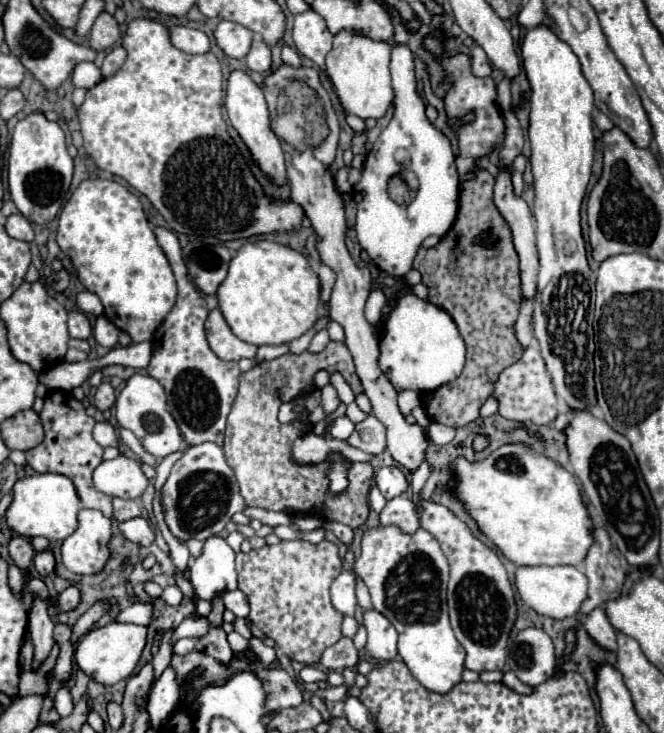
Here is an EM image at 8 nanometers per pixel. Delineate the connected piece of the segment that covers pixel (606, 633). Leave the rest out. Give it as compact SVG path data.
M594 608L586 620L584 620L584 630L588 632L588 636L604 650L608 652L616 652L616 630L612 628L612 624L606 618L604 608Z

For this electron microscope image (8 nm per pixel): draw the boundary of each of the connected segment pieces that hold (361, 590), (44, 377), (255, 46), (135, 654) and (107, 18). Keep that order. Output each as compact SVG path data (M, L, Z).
M356 578L356 596L358 596L358 604L362 606L362 610L368 610L368 608L372 608L372 602L370 602L368 588L366 588L366 584L364 584L360 578Z
M82 360L82 362L60 362L56 364L56 368L48 368L48 372L40 374L40 382L48 388L48 390L64 390L70 392L72 388L80 386L88 374L92 372L92 362Z
M256 38L250 46L250 52L246 54L246 66L254 72L266 72L270 70L272 62L270 62L270 48L268 44L264 44L260 38Z
M112 622L102 628L90 630L86 636L82 636L76 644L76 664L80 666L82 672L92 676L96 682L112 686L124 678L128 678L146 646L146 636L148 636L148 626L138 626L138 624L122 624L122 622Z
M102 12L90 30L90 46L94 50L108 50L120 40L120 36L122 32L116 18L108 12Z

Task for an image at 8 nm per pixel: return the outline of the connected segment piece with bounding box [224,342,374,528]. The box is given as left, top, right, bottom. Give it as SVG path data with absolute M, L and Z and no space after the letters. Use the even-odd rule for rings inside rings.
M330 342L322 352L312 354L312 352L302 352L302 354L284 354L280 358L268 360L268 362L260 362L256 364L252 370L242 372L240 376L240 392L234 400L232 412L228 416L228 424L226 424L226 440L224 440L224 454L228 460L228 466L234 470L236 480L240 484L240 492L246 500L248 506L260 506L266 510L276 510L276 512L286 512L286 514L322 514L324 520L336 520L342 522L346 526L352 528L360 528L370 512L368 506L368 490L372 484L372 466L370 462L354 462L350 464L348 470L348 488L336 496L328 494L328 486L330 486L330 478L328 478L328 470L330 470L330 462L324 464L298 464L292 458L292 444L298 436L304 436L306 432L312 430L312 424L304 424L304 422L290 422L290 424L282 424L278 420L278 410L284 402L292 402L312 390L316 390L314 386L314 376L318 370L326 370L328 374L340 372L344 376L344 380L350 384L354 394L362 394L362 384L360 378L356 376L354 370L354 362L352 356L346 348L344 342Z

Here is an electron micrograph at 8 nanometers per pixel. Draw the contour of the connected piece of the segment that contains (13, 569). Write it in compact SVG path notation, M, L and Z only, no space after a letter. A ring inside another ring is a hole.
M10 566L10 586L16 594L20 594L22 584L24 584L24 572L18 566Z

